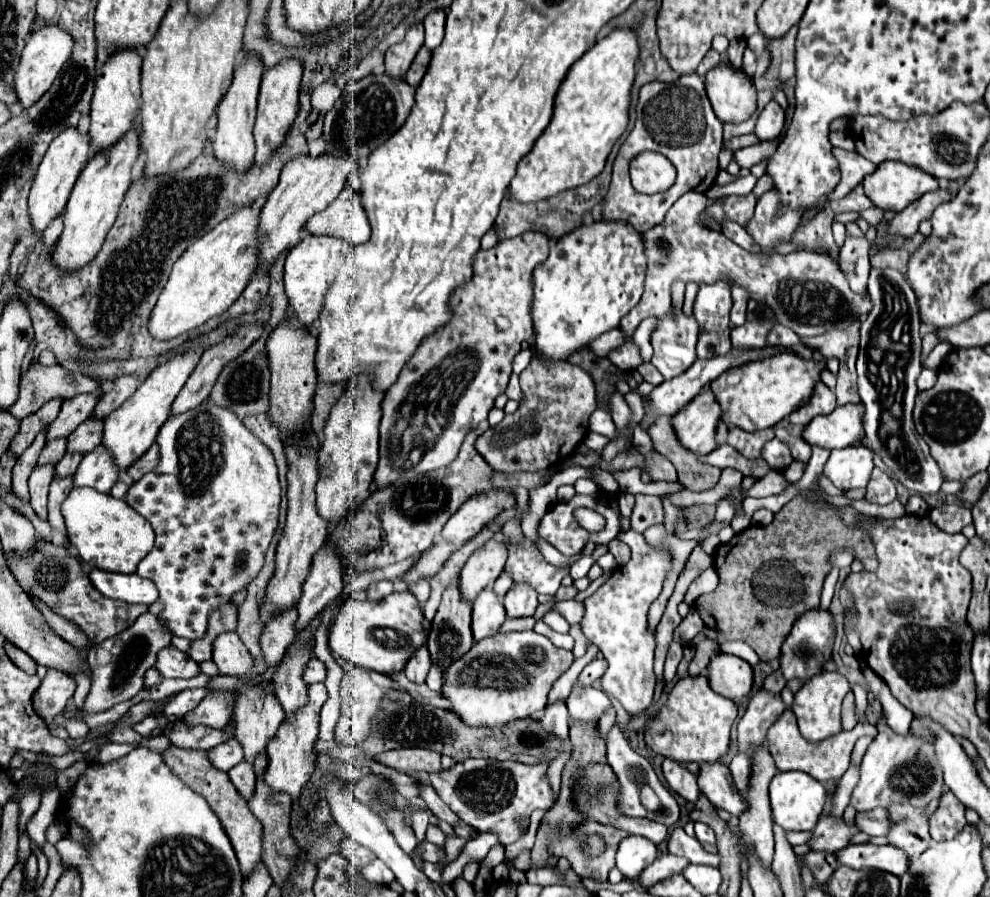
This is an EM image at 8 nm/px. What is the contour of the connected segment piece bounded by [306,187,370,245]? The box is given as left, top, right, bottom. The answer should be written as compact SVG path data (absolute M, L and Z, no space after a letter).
M344 187L332 205L328 205L322 213L316 213L316 217L308 221L306 231L334 235L352 245L368 241L370 225L360 201L360 193Z

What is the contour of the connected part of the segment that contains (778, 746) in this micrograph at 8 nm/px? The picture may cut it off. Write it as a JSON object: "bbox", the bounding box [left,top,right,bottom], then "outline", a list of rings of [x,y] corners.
{"bbox":[768,709,876,783],"outline":[[[786,709],[780,719],[768,729],[768,751],[770,755],[774,757],[774,763],[776,763],[776,769],[778,771],[804,771],[808,773],[810,777],[814,777],[816,781],[820,783],[828,783],[828,781],[838,781],[846,769],[850,767],[850,753],[852,753],[852,747],[854,743],[860,739],[860,737],[876,737],[876,725],[868,723],[868,721],[860,721],[854,729],[850,731],[842,731],[838,733],[836,737],[830,737],[818,745],[814,743],[808,743],[800,731],[798,731],[798,725],[796,725],[796,717],[790,709]]]}

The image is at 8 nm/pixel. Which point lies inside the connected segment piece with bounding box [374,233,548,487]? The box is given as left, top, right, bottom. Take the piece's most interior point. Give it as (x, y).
(448, 387)

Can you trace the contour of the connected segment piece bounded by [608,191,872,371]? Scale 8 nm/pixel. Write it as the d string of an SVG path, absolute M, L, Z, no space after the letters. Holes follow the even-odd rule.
M698 191L686 193L672 205L672 209L666 213L660 225L654 225L650 231L642 235L642 241L646 245L644 253L648 257L646 287L636 309L632 309L620 323L624 343L618 349L608 353L608 359L618 369L632 371L644 363L640 357L640 349L632 341L632 335L642 319L664 317L672 311L670 287L672 287L672 281L678 281L678 279L686 283L709 284L718 280L728 281L728 283L736 281L744 285L754 299L762 299L766 305L770 305L776 311L778 321L790 327L798 337L814 337L834 327L846 327L848 321L856 317L854 303L858 305L858 313L868 313L872 309L868 297L860 297L850 291L848 281L844 279L844 273L840 271L838 263L834 263L830 257L808 253L808 251L798 251L798 253L794 251L788 255L774 255L774 257L760 257L760 255L756 257L754 253L748 253L736 243L732 243L720 231L712 231L704 227L700 223L700 213L706 207L708 207L708 197L704 193L698 193ZM820 285L830 285L834 291L838 291L840 299L836 305L836 315L828 311L828 305L824 303L824 293L818 291Z

